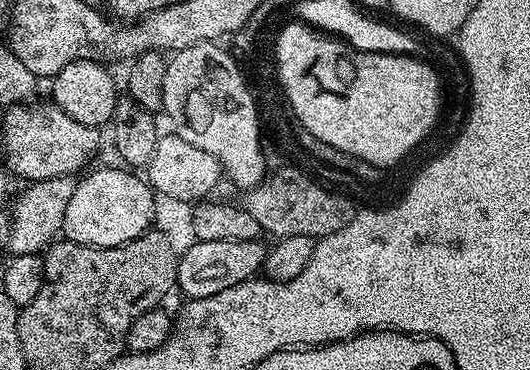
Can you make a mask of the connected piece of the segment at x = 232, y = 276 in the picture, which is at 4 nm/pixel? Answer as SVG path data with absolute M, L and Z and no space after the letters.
M262 239L253 241L239 240L209 240L192 241L192 245L180 255L178 264L178 276L176 285L178 293L187 294L188 299L204 298L205 296L217 296L225 288L235 287L239 283L248 282L256 277L263 268L264 260L267 258L268 247L264 245Z

